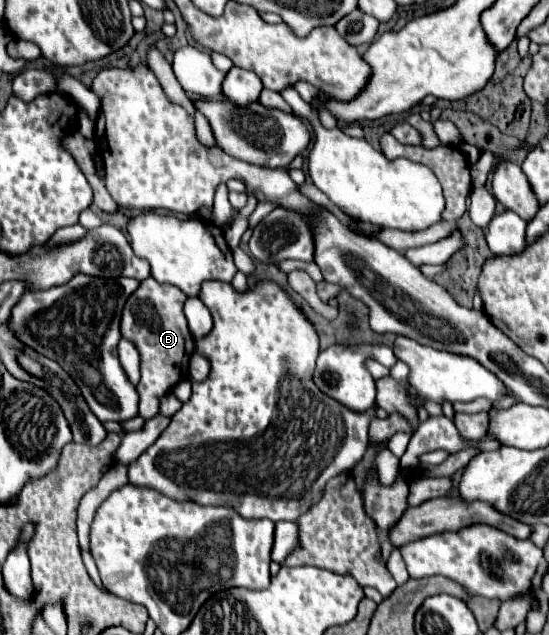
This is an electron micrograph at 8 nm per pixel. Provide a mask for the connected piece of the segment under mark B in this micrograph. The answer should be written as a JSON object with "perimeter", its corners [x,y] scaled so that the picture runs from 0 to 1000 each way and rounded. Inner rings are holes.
{"perimeter":[[[277,436],[262,439],[255,446],[255,452],[237,465],[237,471],[226,480],[226,493],[222,493],[222,509],[219,509],[219,521],[226,534],[237,534],[255,556],[255,584],[259,584],[259,597],[248,606],[251,609],[251,654],[262,660],[284,657],[288,654],[288,635],[295,628],[295,622],[302,622],[302,616],[313,616],[328,600],[342,597],[342,565],[353,556],[353,531],[342,518],[342,506],[335,499],[335,474],[339,465],[332,458],[324,458],[324,452],[306,449],[306,446],[288,446]]]}

